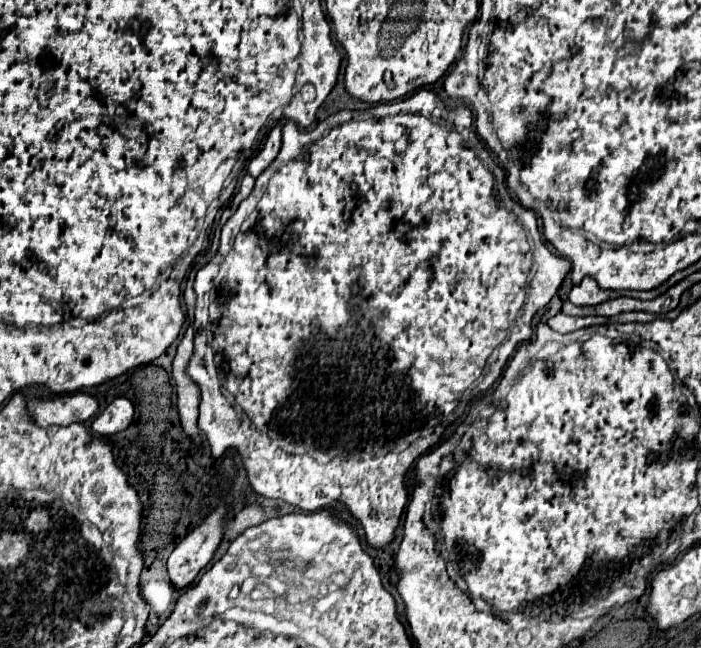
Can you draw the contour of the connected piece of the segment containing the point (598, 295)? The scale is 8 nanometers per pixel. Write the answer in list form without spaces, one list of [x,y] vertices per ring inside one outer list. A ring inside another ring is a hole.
[[[584,278],[578,286],[572,288],[570,292],[570,302],[574,302],[576,306],[596,306],[602,304],[610,298],[618,298],[620,294],[614,290],[602,290],[592,278]]]

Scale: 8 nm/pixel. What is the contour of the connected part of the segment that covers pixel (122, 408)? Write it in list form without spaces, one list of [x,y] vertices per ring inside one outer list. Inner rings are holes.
[[[116,398],[112,404],[108,404],[104,408],[104,412],[100,412],[90,428],[96,432],[96,434],[102,434],[102,436],[108,436],[108,434],[116,434],[116,432],[122,432],[124,428],[130,426],[132,422],[132,416],[134,416],[134,406],[128,398]]]

